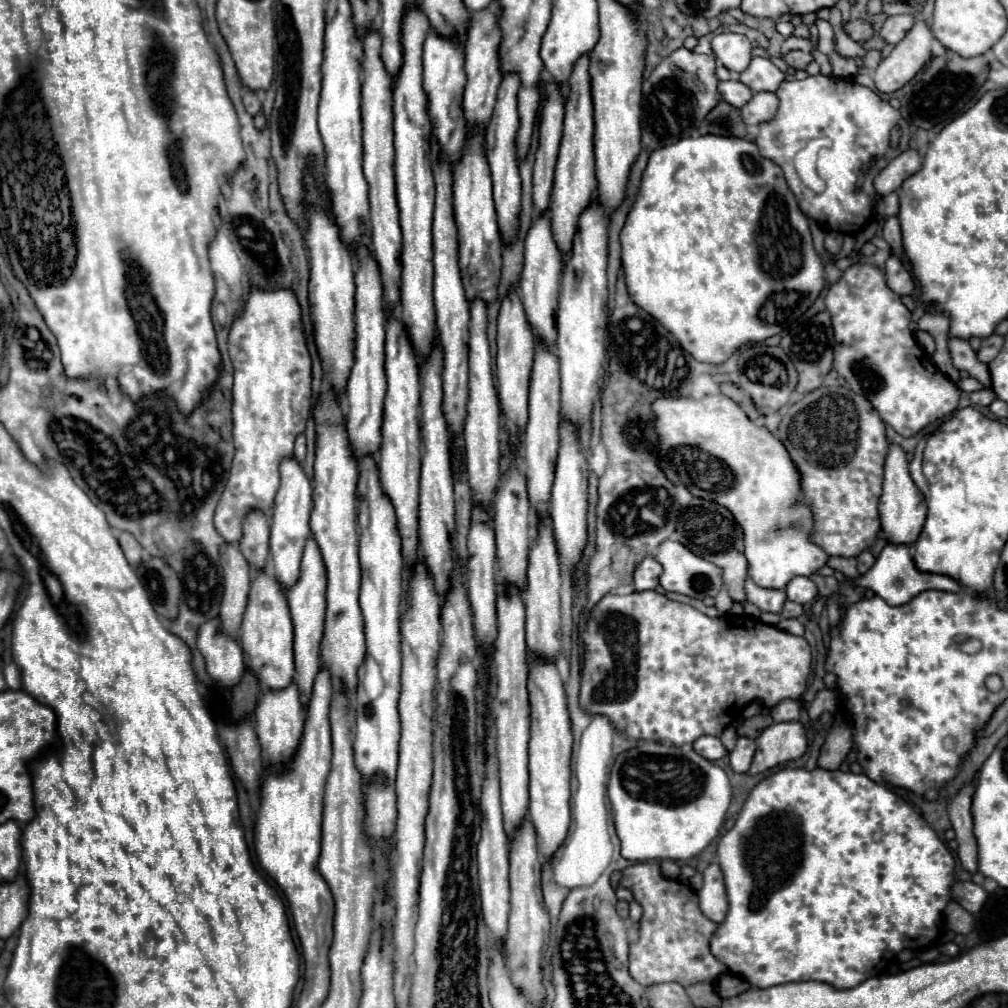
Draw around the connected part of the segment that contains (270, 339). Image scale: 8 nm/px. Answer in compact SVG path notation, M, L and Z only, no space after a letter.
M254 288L248 294L248 300L244 304L242 316L238 316L230 328L228 334L228 354L234 366L234 404L232 404L232 416L234 416L234 462L230 470L230 478L226 484L226 490L218 502L216 514L214 514L214 528L226 542L240 542L240 526L244 520L244 514L252 508L264 510L268 516L272 514L274 494L280 486L280 460L286 456L292 456L294 438L306 430L306 420L310 416L312 406L312 358L306 346L304 326L302 326L302 312L296 298L296 292L290 288L280 290L260 290Z

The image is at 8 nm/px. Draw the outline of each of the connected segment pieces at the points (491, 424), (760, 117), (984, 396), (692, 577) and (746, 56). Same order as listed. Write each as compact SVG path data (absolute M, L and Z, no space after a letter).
M474 298L470 302L470 358L468 358L468 416L464 422L464 440L466 440L466 472L472 488L472 500L480 502L490 510L490 498L500 482L500 442L498 442L498 424L500 424L500 400L492 380L492 360L490 344L486 336L488 312L486 302Z
M756 92L750 102L742 106L742 118L746 124L760 124L772 118L778 110L778 98L772 92Z
M978 390L978 392L970 394L970 402L976 406L988 406L994 398L996 398L996 394L992 390Z
M666 540L660 544L658 552L654 554L654 558L662 564L664 572L660 576L660 586L666 592L678 592L678 594L686 594L698 600L704 600L706 596L716 596L722 588L722 578L720 578L720 568L696 554L692 554L686 546L682 546L680 542L672 542Z
M732 32L716 34L714 40L712 40L712 50L714 50L716 58L720 58L720 62L730 72L740 74L750 66L752 44L742 34L732 34Z

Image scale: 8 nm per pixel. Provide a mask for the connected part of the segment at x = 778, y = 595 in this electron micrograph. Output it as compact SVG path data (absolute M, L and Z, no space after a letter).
M746 578L746 596L762 612L776 612L776 614L780 614L782 604L786 602L784 590L764 590L764 588L756 586L750 578Z

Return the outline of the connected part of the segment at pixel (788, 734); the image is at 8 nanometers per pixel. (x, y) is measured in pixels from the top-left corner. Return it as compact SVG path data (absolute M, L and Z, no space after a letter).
M780 722L768 726L756 738L756 744L758 750L748 770L750 776L800 758L806 752L806 734L800 722Z

